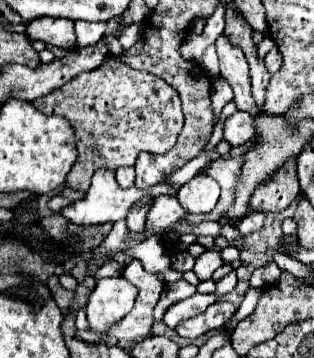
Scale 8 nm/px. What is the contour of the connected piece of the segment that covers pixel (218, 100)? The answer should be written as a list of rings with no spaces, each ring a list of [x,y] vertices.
[[[216,80],[212,86],[212,110],[214,110],[214,124],[218,124],[222,108],[232,100],[232,88],[226,80]]]

